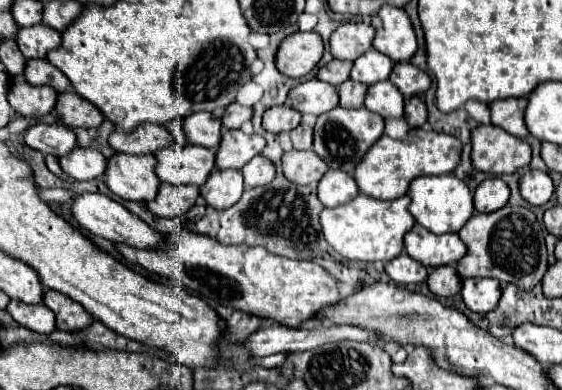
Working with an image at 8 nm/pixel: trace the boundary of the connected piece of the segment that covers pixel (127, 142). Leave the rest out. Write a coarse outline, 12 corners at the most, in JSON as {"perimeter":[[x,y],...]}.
{"perimeter":[[141,124],[113,132],[109,144],[123,154],[155,154],[173,144],[165,126]]}

